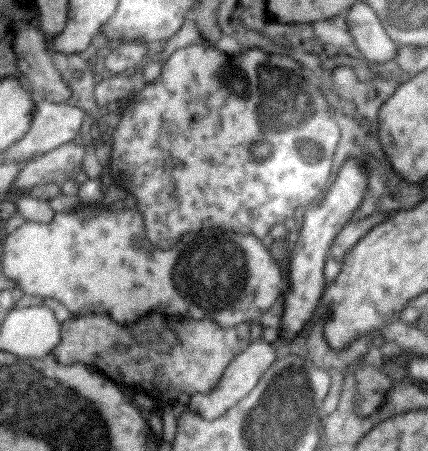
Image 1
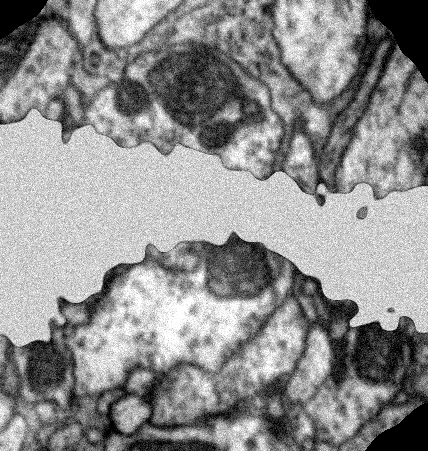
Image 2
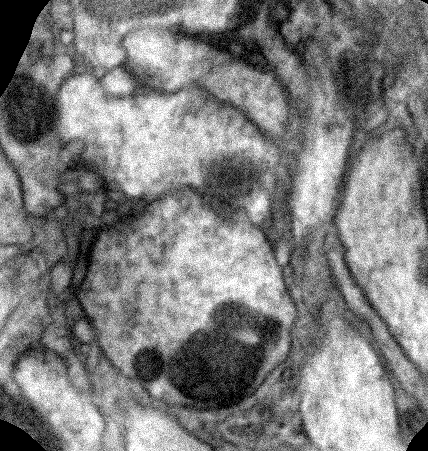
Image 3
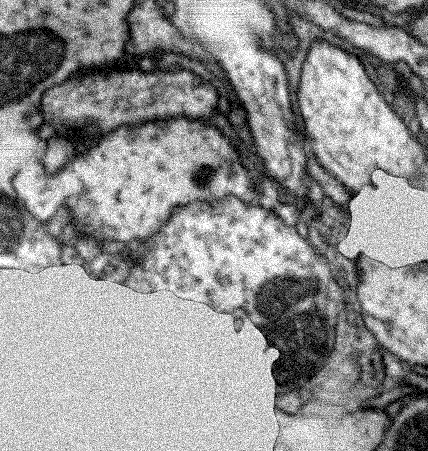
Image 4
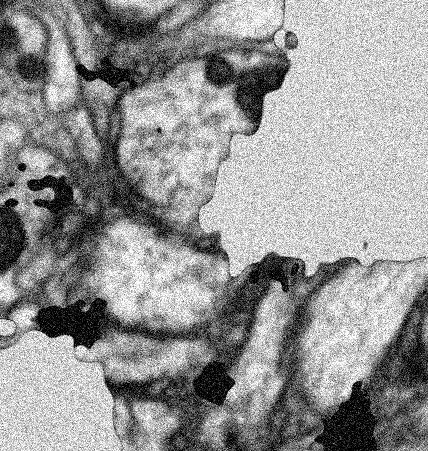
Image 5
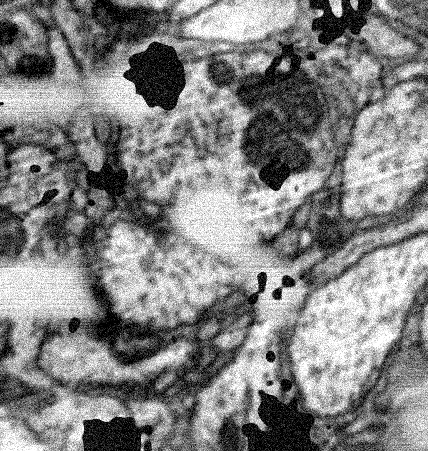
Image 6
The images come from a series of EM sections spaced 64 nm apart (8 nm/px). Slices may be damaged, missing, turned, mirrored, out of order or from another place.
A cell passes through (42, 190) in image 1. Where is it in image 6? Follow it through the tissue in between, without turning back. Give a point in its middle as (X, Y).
(78, 200)

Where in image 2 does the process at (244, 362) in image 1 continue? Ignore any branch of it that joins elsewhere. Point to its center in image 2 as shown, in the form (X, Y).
(316, 365)

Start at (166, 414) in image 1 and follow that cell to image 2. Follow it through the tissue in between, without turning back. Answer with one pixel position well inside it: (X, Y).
(305, 429)

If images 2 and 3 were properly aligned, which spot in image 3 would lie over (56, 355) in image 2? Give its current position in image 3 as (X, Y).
(40, 120)

